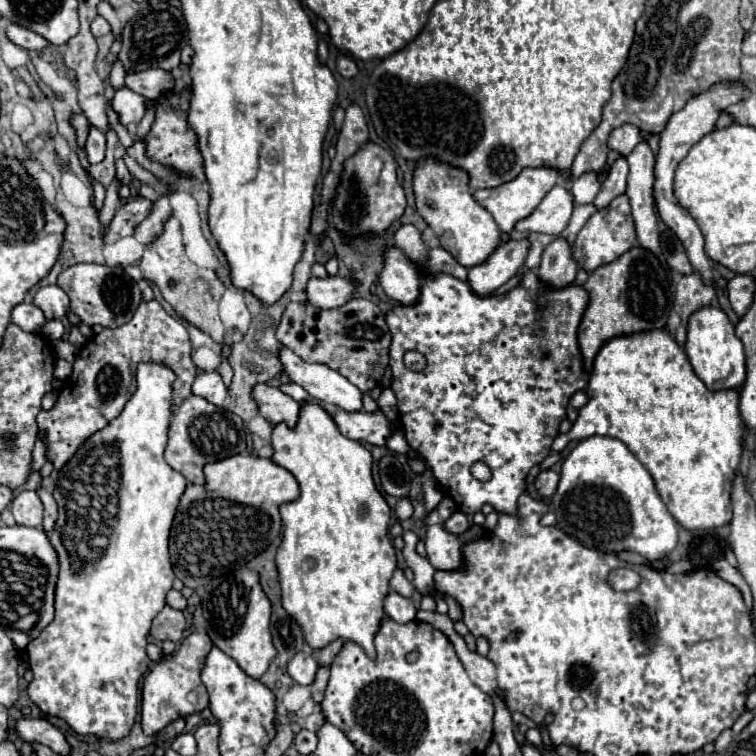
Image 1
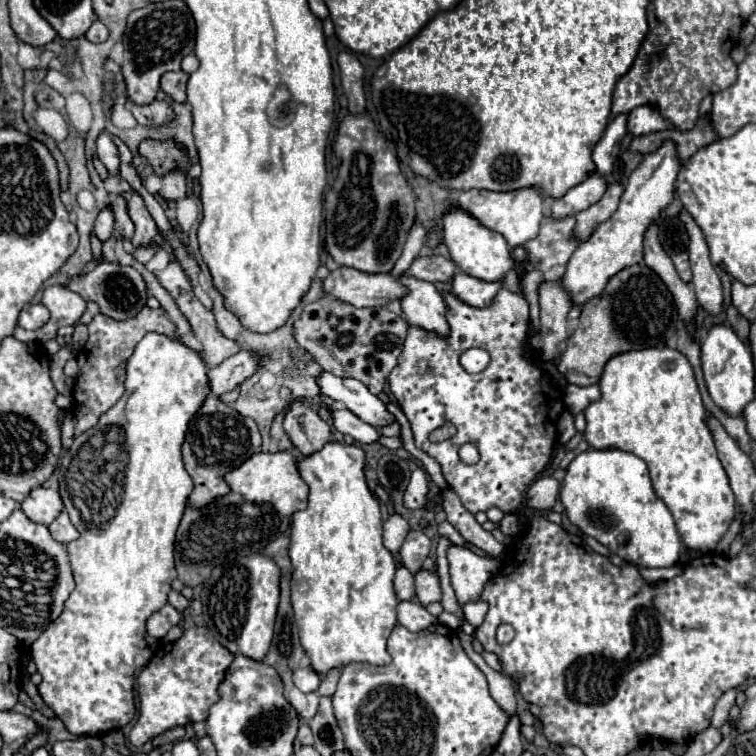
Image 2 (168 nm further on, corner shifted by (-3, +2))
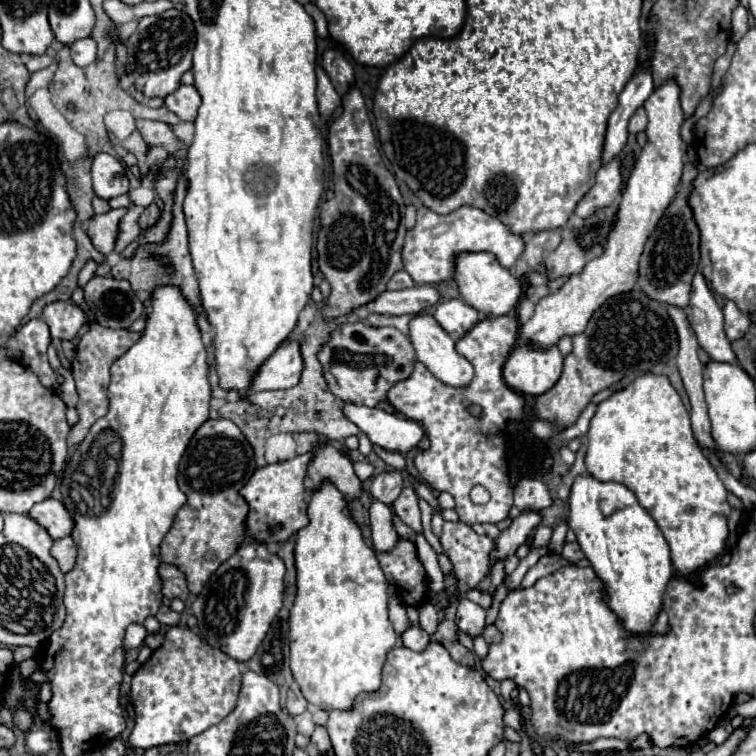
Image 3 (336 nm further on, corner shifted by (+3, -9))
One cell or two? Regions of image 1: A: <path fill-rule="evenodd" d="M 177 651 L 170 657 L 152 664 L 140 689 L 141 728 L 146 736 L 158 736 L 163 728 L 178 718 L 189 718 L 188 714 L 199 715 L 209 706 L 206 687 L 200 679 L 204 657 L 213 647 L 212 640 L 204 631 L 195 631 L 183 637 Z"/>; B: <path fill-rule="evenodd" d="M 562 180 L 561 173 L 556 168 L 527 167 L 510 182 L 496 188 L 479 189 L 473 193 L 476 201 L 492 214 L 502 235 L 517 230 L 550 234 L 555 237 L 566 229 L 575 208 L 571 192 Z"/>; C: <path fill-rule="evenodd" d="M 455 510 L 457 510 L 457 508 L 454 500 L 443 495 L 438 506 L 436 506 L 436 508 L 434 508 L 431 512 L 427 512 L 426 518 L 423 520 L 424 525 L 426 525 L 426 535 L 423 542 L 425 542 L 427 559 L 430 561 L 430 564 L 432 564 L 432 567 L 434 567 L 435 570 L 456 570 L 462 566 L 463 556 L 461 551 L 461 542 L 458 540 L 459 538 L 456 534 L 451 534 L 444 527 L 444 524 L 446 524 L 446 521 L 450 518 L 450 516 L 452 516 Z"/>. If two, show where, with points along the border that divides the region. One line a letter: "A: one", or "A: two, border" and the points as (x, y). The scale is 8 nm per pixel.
A: one
B: two, border (561, 182), (534, 209), (519, 220), (513, 226), (514, 229)
C: one

